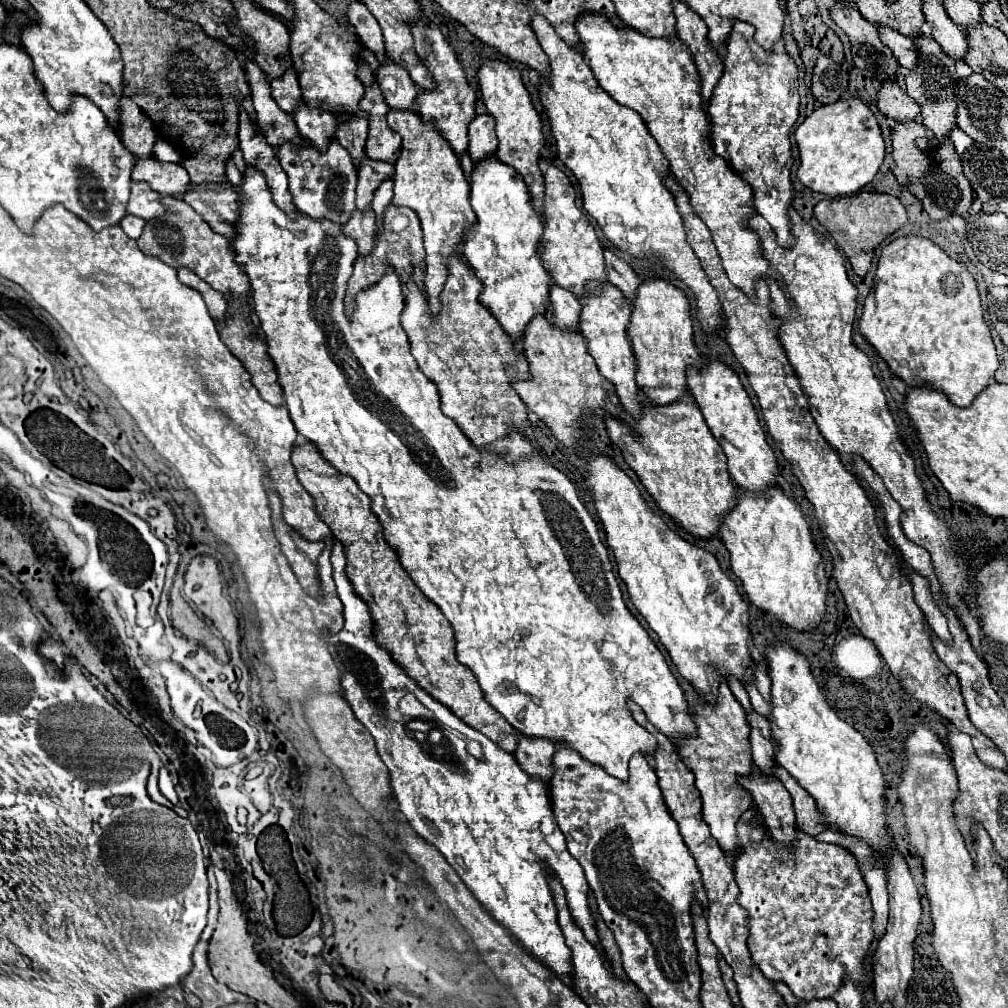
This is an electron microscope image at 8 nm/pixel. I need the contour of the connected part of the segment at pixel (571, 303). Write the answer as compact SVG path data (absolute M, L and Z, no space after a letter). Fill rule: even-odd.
M550 284L550 304L558 326L578 330L578 314L582 306L570 290L560 288L558 284Z

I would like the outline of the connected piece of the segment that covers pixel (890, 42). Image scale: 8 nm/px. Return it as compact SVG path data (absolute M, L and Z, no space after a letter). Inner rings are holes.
M878 26L880 30L880 38L882 42L886 42L886 46L890 46L890 50L894 52L894 56L898 58L900 66L912 70L916 68L916 62L918 62L918 48L914 44L912 38L906 38L902 36L900 32L888 28L888 26Z

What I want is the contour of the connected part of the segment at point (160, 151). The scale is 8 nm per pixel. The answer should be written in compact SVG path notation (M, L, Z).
M158 140L154 146L154 156L162 162L178 162L180 158L180 150L176 146L172 146L170 142L162 142Z

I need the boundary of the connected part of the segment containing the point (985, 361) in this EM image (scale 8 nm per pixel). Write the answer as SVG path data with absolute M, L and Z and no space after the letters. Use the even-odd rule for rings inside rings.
M902 236L882 248L874 288L864 300L860 332L880 352L892 372L908 386L930 384L936 390L944 390L944 394L958 406L968 406L976 394L990 384L998 368L996 348L982 316L982 302L974 276L962 262L952 260L924 236Z

